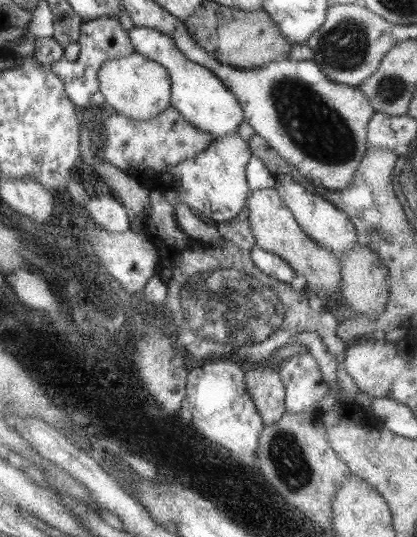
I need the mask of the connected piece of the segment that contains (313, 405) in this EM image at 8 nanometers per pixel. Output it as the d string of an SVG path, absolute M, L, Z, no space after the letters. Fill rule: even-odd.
M293 354L287 361L275 361L281 382L285 386L284 405L287 412L319 411L326 413L335 398L329 394L323 373L311 354Z

